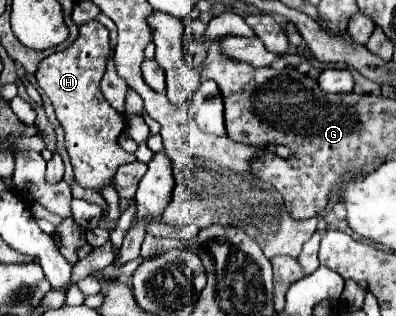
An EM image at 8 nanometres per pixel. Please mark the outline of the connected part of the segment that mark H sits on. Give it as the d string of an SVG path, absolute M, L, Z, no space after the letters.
M92 20L80 26L80 36L70 48L46 56L36 72L38 86L50 98L58 122L64 128L66 150L74 166L74 178L80 186L90 190L110 184L118 166L136 162L134 154L128 154L118 146L118 138L126 128L126 118L104 100L100 90L108 52L108 30L100 22Z

